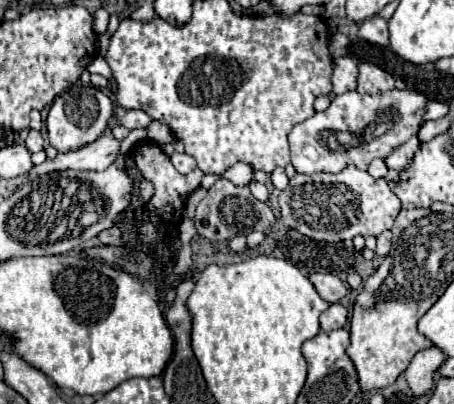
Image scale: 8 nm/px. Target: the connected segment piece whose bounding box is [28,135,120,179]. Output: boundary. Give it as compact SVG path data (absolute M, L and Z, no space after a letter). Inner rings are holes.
M102 135L98 141L70 153L60 153L56 159L46 159L42 165L34 165L28 173L30 179L50 173L50 171L64 171L64 169L94 169L102 171L108 169L120 155L120 141L112 135Z

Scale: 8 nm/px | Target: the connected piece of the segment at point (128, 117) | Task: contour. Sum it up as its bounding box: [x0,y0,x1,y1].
[120,111,152,129]

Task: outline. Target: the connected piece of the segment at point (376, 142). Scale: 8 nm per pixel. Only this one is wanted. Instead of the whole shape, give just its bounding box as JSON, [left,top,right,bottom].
[288,89,426,175]

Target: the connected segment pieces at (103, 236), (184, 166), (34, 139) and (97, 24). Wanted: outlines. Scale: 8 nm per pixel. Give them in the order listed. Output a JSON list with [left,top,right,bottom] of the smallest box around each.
[[98,227,122,245],[170,153,196,175],[26,129,44,153],[93,8,110,35]]

